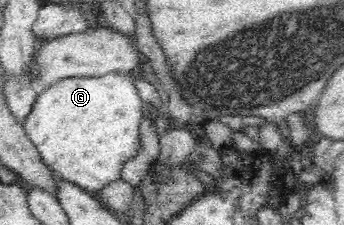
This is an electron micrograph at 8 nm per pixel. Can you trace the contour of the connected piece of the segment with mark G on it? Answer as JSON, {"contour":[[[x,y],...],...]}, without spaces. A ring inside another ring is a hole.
{"contour":[[[113,72],[101,76],[69,77],[60,79],[37,97],[23,126],[54,175],[88,192],[101,191],[109,183],[120,179],[119,172],[125,161],[133,159],[141,151],[139,125],[144,115],[143,103],[133,82],[135,76],[135,72]]]}

